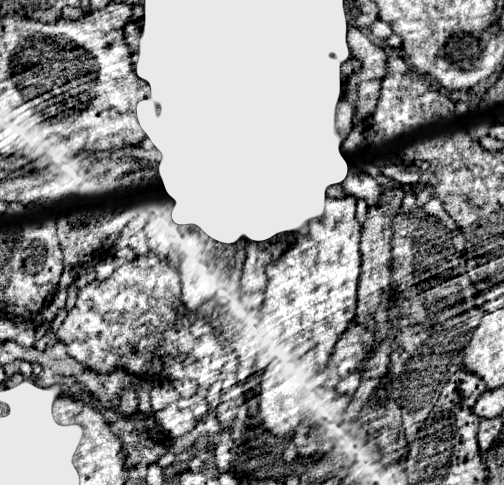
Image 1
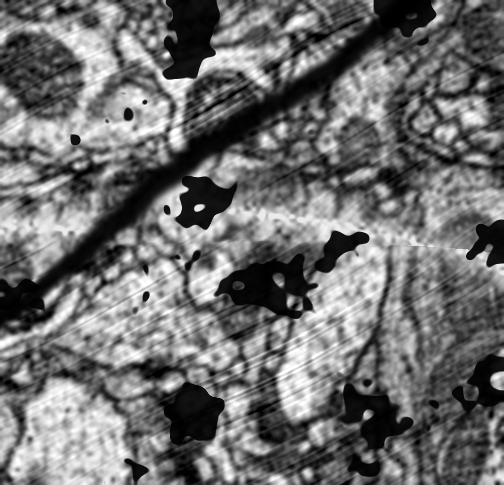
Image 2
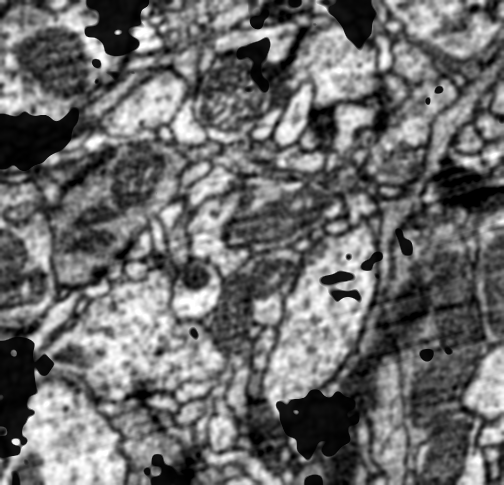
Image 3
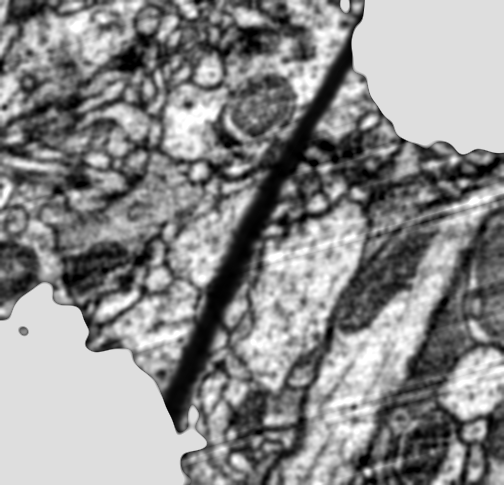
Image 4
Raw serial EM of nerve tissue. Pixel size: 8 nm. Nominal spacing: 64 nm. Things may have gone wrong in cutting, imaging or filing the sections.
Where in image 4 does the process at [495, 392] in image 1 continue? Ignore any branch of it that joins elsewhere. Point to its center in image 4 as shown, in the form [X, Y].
[472, 432]

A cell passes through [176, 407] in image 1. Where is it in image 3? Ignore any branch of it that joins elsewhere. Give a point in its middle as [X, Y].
[189, 413]

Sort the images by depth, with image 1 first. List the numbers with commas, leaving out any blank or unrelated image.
1, 2, 3, 4

